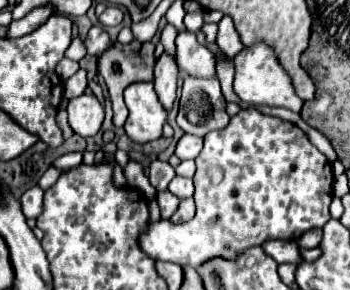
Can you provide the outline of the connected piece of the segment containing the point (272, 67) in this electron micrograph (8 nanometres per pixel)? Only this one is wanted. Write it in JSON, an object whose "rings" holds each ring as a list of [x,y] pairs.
{"rings":[[[264,40],[252,44],[252,46],[244,46],[234,58],[234,68],[236,68],[236,76],[234,76],[234,92],[238,94],[238,98],[246,104],[252,106],[284,106],[292,112],[300,112],[304,100],[296,94],[292,78],[286,74],[284,66],[280,66],[280,60],[276,60],[276,52],[272,50],[272,46],[268,46]]]}

